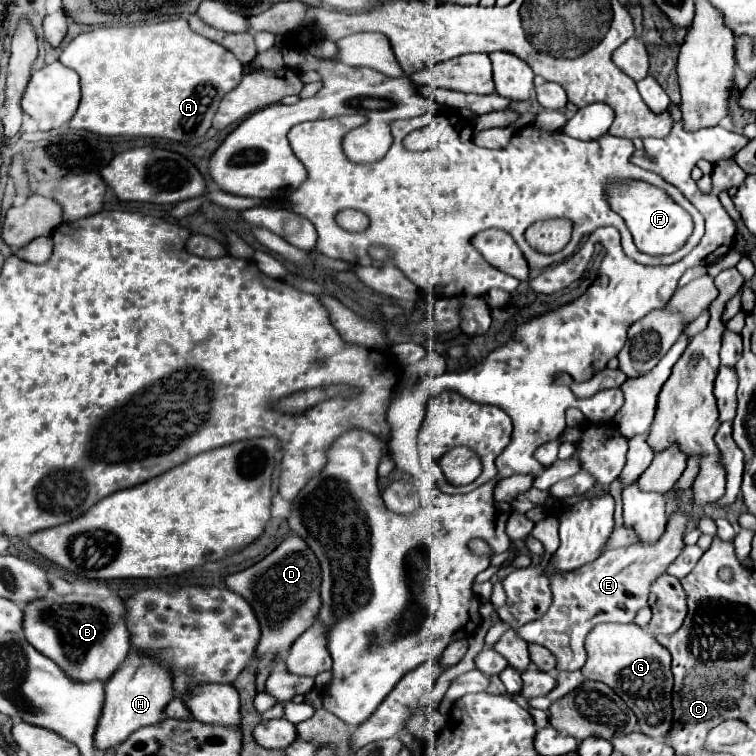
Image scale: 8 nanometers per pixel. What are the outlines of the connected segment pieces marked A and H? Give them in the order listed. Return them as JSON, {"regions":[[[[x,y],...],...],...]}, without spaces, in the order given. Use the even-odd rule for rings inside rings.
{"regions":[[[[167,19],[164,21],[136,23],[135,25],[117,25],[117,26],[100,26],[86,33],[77,35],[61,53],[59,61],[65,67],[71,67],[73,71],[77,71],[77,75],[81,77],[81,103],[77,113],[73,115],[73,119],[69,121],[71,129],[85,129],[97,135],[105,135],[105,137],[115,137],[115,135],[129,135],[129,137],[161,137],[161,139],[171,139],[171,141],[187,141],[187,139],[197,139],[203,137],[209,127],[211,127],[211,119],[223,99],[225,93],[229,93],[231,89],[235,89],[243,77],[243,65],[237,61],[237,57],[227,51],[225,47],[193,33],[189,29],[189,23],[185,19]]],[[[127,655],[123,665],[115,671],[115,675],[105,683],[105,705],[95,729],[95,749],[107,751],[121,745],[137,727],[147,727],[163,719],[163,709],[173,699],[171,677],[165,667],[157,667],[153,659],[145,659],[145,655]]]]}

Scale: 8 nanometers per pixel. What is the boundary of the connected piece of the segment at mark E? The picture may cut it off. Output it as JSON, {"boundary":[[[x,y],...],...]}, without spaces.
{"boundary":[[[675,509],[669,515],[665,535],[657,539],[657,543],[637,543],[619,549],[607,549],[597,561],[573,571],[571,575],[557,573],[551,579],[553,603],[541,619],[527,623],[517,629],[517,635],[527,643],[536,643],[547,647],[557,657],[555,671],[575,671],[581,669],[587,661],[585,637],[587,633],[605,621],[613,623],[633,623],[639,609],[647,605],[651,581],[667,573],[669,563],[677,559],[681,549],[685,547],[683,535],[687,523],[691,521],[691,513],[687,509]]]}

